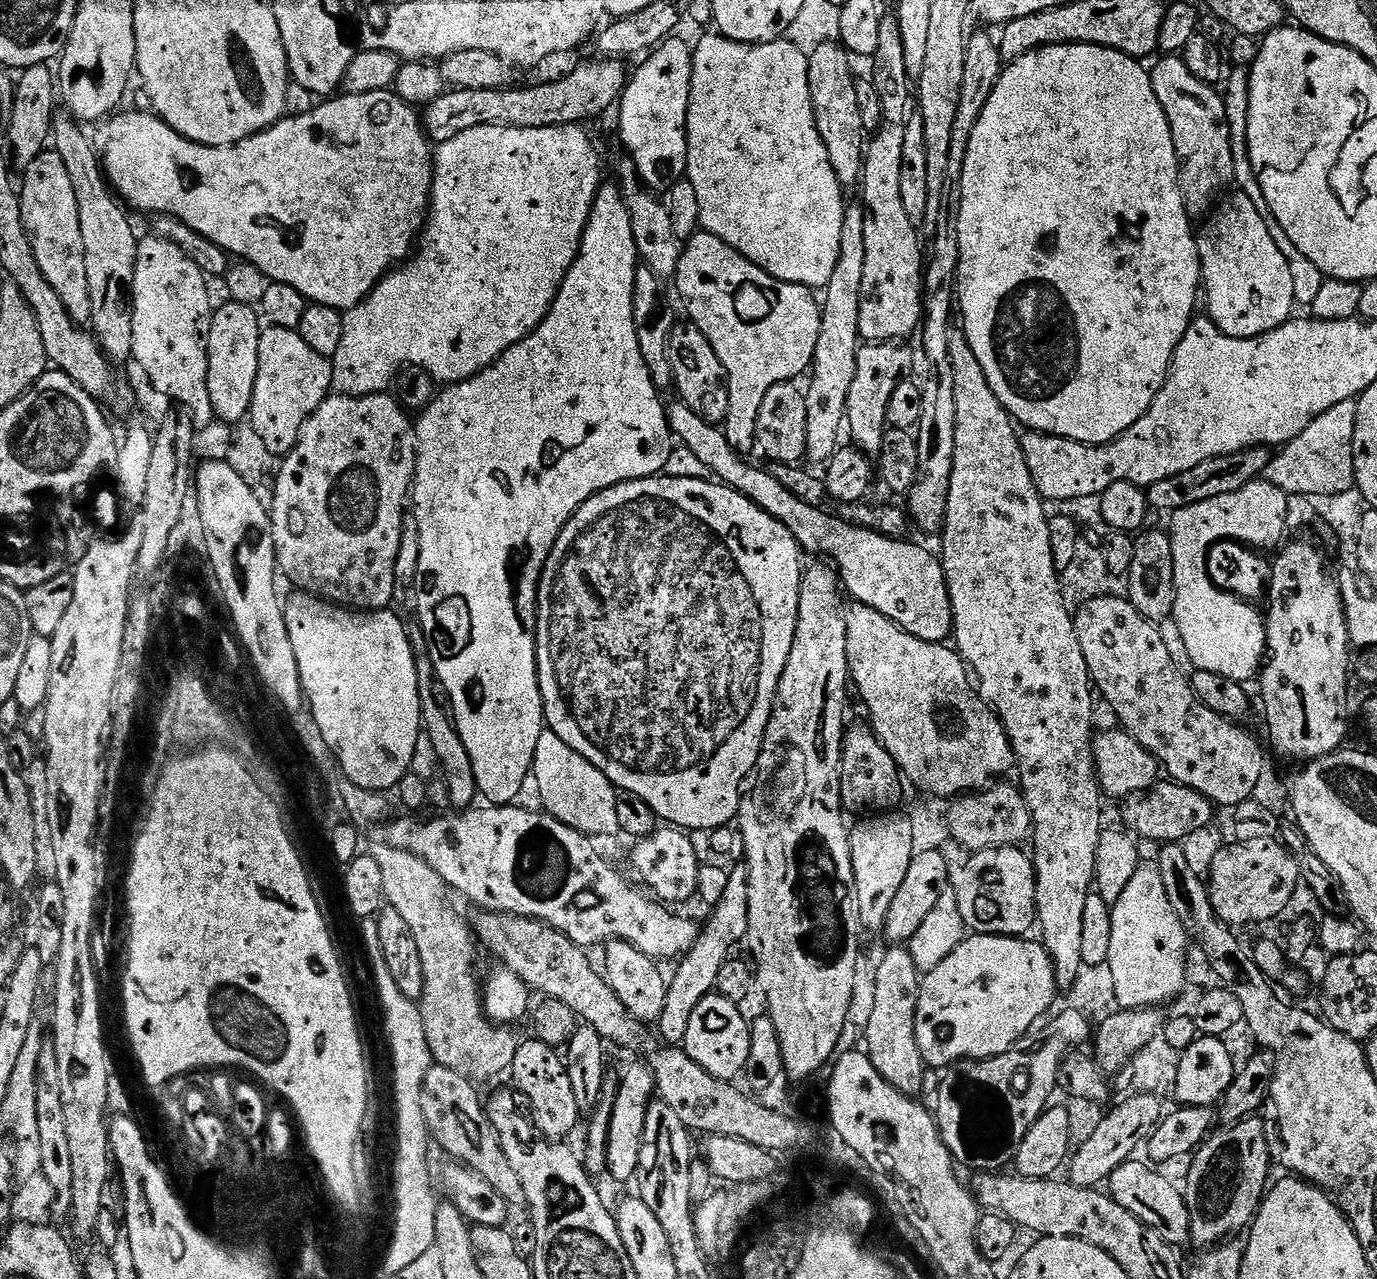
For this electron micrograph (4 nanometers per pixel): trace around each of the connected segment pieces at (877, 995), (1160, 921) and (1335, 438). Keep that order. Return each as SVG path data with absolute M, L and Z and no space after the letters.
M902 946L889 947L888 952L881 958L872 982L872 1002L866 1022L866 1053L876 1070L882 1074L884 1080L894 1086L905 1096L919 1095L924 1084L926 1065L921 1058L920 1048L916 1038L916 1008L919 992L920 973L914 966L913 956Z
M1141 863L1111 907L1104 964L1109 970L1115 1005L1125 1011L1157 1007L1178 995L1186 976L1184 962L1188 943L1190 938L1166 895L1157 865Z
M1356 400L1340 402L1320 414L1290 443L1283 445L1267 464L1263 479L1292 498L1337 496L1355 487L1353 462L1354 422L1357 421Z

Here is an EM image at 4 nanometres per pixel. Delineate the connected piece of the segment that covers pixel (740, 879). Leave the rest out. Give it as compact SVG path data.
M745 861L739 863L727 873L726 884L720 894L718 903L713 905L711 916L700 931L698 939L690 951L684 953L677 963L677 970L668 982L666 1001L663 1003L662 1014L656 1023L663 1040L670 1046L683 1043L686 1029L694 1007L702 998L709 995L716 987L718 972L731 957L730 948L747 937L749 930L749 888L748 865Z

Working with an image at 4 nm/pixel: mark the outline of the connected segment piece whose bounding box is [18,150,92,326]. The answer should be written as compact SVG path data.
M45 150L23 169L24 185L19 185L20 218L28 240L32 243L38 266L54 286L64 309L75 324L87 325L92 318L90 294L86 286L86 246L82 246L82 226L78 222L78 202L74 198L74 186L62 158L55 150Z

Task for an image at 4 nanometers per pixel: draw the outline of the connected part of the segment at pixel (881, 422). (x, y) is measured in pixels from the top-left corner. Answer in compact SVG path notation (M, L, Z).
M868 342L857 354L857 369L848 396L846 432L852 435L851 443L869 458L876 458L882 450L884 432L889 427L890 394L894 394L912 368L912 352L904 346L900 342Z

